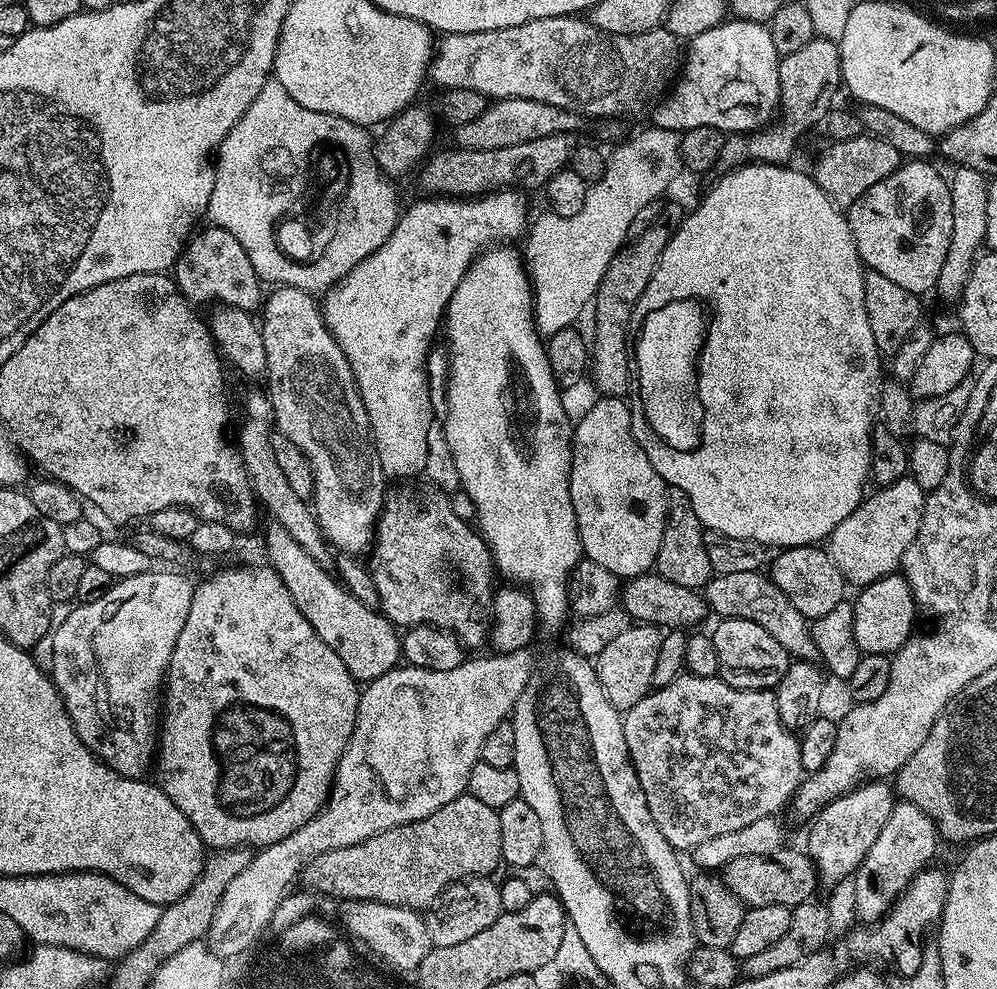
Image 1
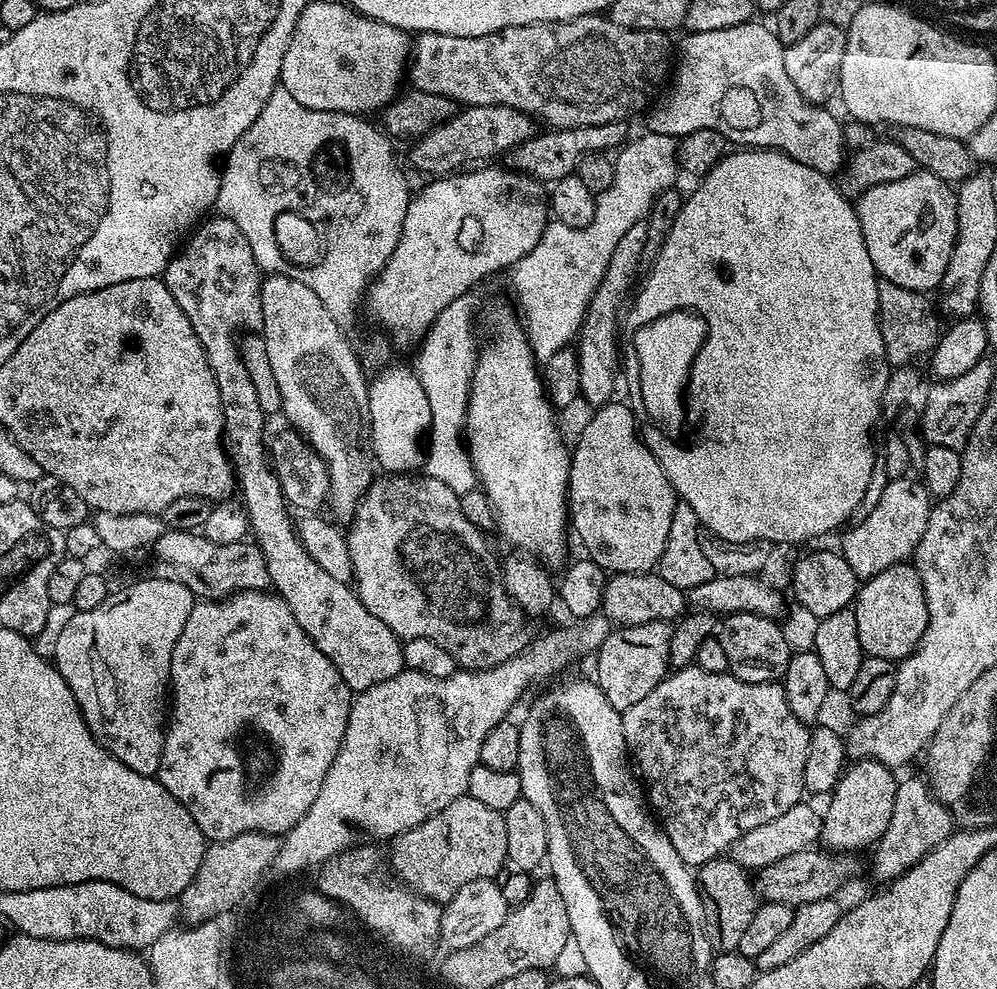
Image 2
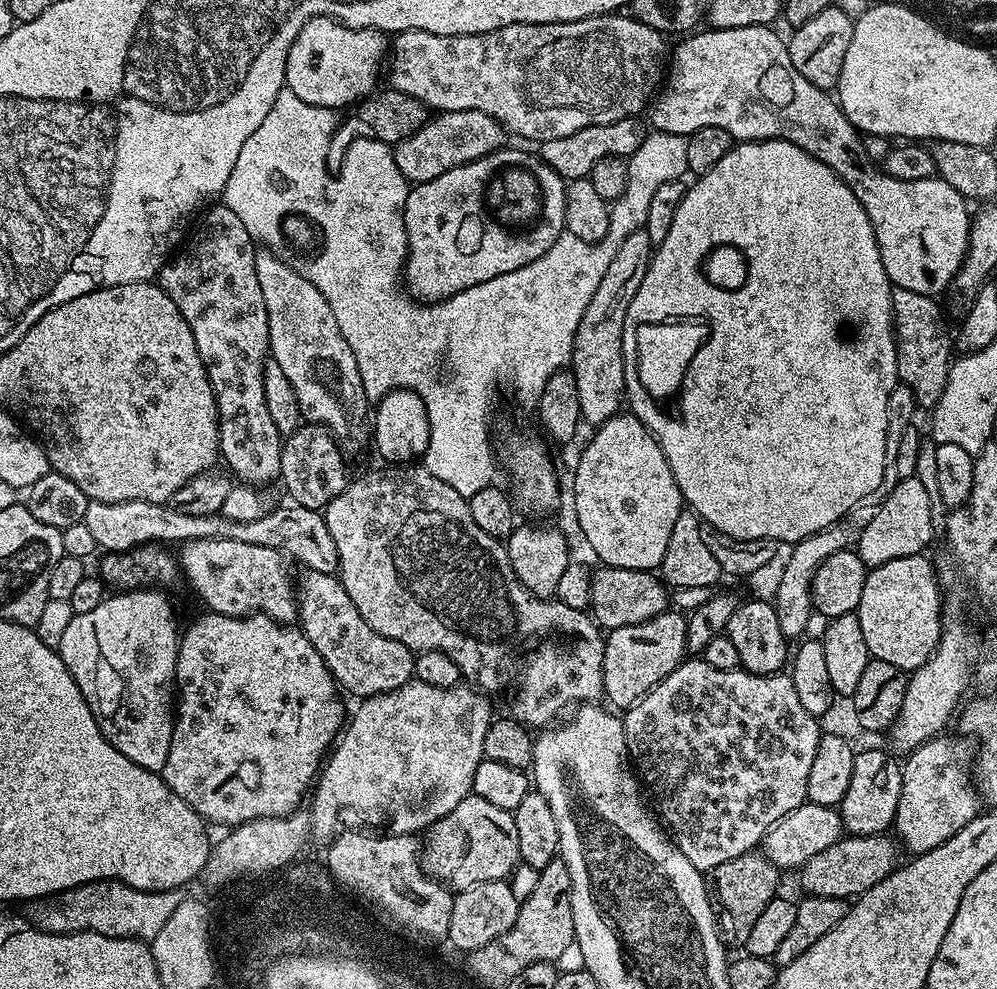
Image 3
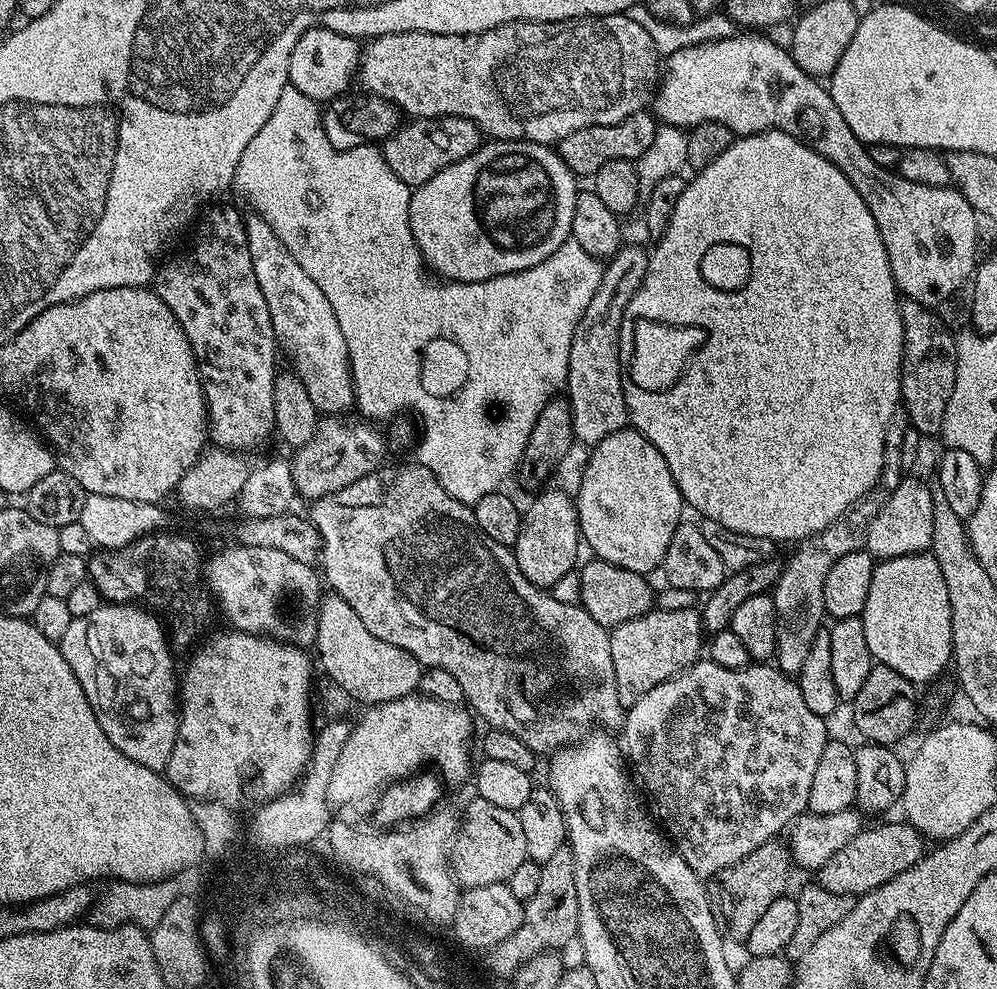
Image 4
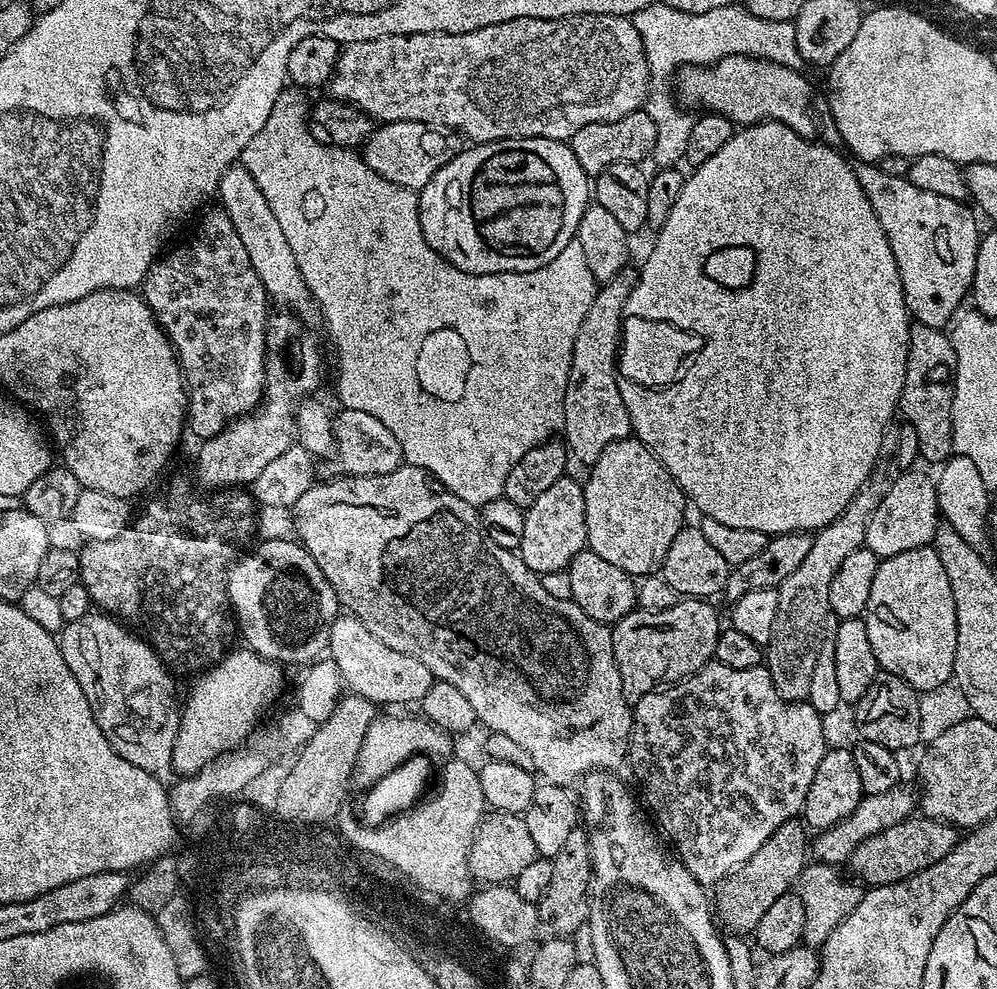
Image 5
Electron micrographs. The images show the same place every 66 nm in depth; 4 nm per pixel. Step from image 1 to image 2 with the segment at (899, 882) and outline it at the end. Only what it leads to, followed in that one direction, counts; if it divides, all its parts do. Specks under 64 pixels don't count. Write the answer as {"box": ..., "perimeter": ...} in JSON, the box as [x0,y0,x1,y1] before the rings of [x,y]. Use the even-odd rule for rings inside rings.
{"box":[872,776,954,882],"perimeter":[[[912,776],[909,780],[901,779],[896,786],[896,797],[894,798],[894,814],[890,814],[890,826],[882,834],[882,838],[876,841],[872,856],[872,876],[880,882],[891,882],[897,880],[906,870],[910,870],[926,854],[933,852],[941,842],[952,835],[954,821],[950,809],[941,800],[932,795],[931,787],[927,779]]]}

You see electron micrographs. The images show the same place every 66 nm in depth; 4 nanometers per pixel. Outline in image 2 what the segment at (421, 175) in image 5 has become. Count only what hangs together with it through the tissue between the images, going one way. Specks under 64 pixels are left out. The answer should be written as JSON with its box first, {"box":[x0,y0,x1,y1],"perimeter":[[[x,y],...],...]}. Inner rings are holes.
{"box":[411,104,537,177],"perimeter":[[[495,104],[465,107],[457,111],[454,118],[442,122],[442,126],[430,130],[411,145],[412,164],[420,172],[429,172],[429,177],[447,176],[465,166],[491,161],[488,160],[491,156],[500,156],[503,152],[504,155],[511,153],[512,149],[519,144],[525,144],[529,138],[536,135],[537,125],[532,124],[535,124],[533,117],[510,106]]]}

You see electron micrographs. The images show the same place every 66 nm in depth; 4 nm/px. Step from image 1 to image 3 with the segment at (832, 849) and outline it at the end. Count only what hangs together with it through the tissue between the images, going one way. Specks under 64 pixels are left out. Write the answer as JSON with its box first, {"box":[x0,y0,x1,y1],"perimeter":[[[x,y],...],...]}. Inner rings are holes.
{"box":[838,748,902,836],"perimeter":[[[868,748],[865,752],[862,750],[856,752],[856,757],[854,758],[854,774],[850,774],[850,786],[846,786],[846,794],[842,798],[842,802],[838,805],[838,811],[840,813],[840,822],[845,833],[854,836],[879,836],[881,834],[887,833],[889,829],[893,827],[894,821],[896,819],[896,811],[898,810],[898,798],[902,794],[902,764],[898,759],[895,760],[888,752],[883,752],[880,748]]]}

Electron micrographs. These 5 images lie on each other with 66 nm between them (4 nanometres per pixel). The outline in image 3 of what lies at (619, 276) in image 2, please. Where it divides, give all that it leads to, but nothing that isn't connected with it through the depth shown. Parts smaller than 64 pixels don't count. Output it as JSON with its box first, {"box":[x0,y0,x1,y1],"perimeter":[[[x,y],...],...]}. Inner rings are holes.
{"box":[570,230,653,426],"perimeter":[[[637,230],[630,233],[622,246],[618,246],[610,266],[606,266],[606,274],[602,282],[598,282],[598,290],[594,290],[594,298],[590,298],[582,314],[582,322],[578,322],[570,371],[578,390],[580,419],[585,425],[599,426],[621,411],[623,404],[620,403],[624,400],[624,324],[629,323],[630,302],[634,302],[642,278],[646,278],[653,251],[648,232]]]}

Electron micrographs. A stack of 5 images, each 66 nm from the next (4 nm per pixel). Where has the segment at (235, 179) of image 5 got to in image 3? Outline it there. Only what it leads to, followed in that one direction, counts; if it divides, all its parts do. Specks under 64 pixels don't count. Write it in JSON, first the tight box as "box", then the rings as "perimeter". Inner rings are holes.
{"box":[256,250,370,454],"perimeter":[[[267,250],[256,253],[256,273],[258,282],[262,282],[262,299],[266,301],[266,314],[270,326],[270,359],[278,362],[279,369],[293,387],[301,417],[307,423],[319,424],[327,430],[340,445],[341,452],[351,454],[362,451],[364,443],[367,440],[369,443],[370,440],[370,401],[362,390],[362,374],[358,374],[354,350],[346,346],[346,338],[342,338],[342,330],[338,330],[338,322],[334,318],[334,310],[330,310],[330,302],[322,298],[322,290],[318,290],[314,282],[306,282],[302,274],[296,273],[290,265]]]}

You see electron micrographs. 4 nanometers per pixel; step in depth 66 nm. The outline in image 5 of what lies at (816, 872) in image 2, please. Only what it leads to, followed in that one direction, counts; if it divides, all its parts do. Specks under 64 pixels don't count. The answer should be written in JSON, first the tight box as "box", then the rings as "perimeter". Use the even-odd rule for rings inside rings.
{"box":[846,814,958,885],"perimeter":[[[920,814],[903,820],[898,826],[890,826],[890,830],[882,830],[882,834],[874,834],[874,838],[866,838],[866,842],[854,850],[846,864],[852,867],[851,875],[865,885],[893,884],[926,870],[926,866],[934,866],[934,862],[942,862],[942,858],[954,850],[957,841],[958,829],[955,824],[949,824],[946,820],[932,820]]]}

